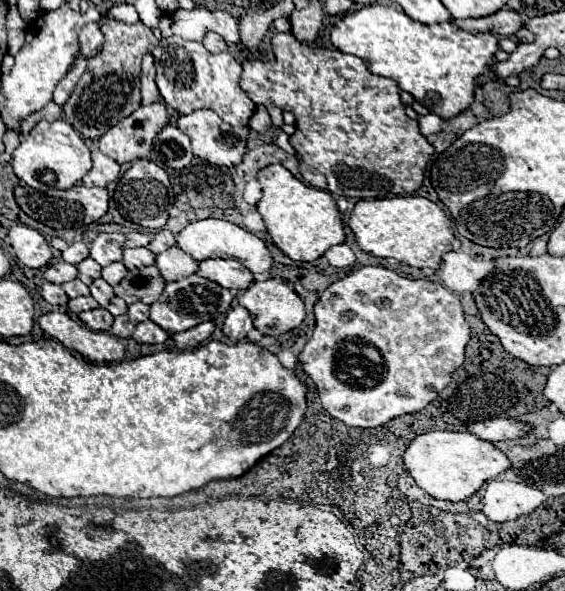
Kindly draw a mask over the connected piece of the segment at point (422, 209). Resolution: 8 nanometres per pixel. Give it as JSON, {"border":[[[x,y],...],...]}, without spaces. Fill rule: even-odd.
{"border":[[[418,195],[362,199],[352,209],[348,225],[362,251],[376,257],[392,257],[418,269],[438,269],[442,255],[450,251],[454,243],[452,221],[444,209]]]}

